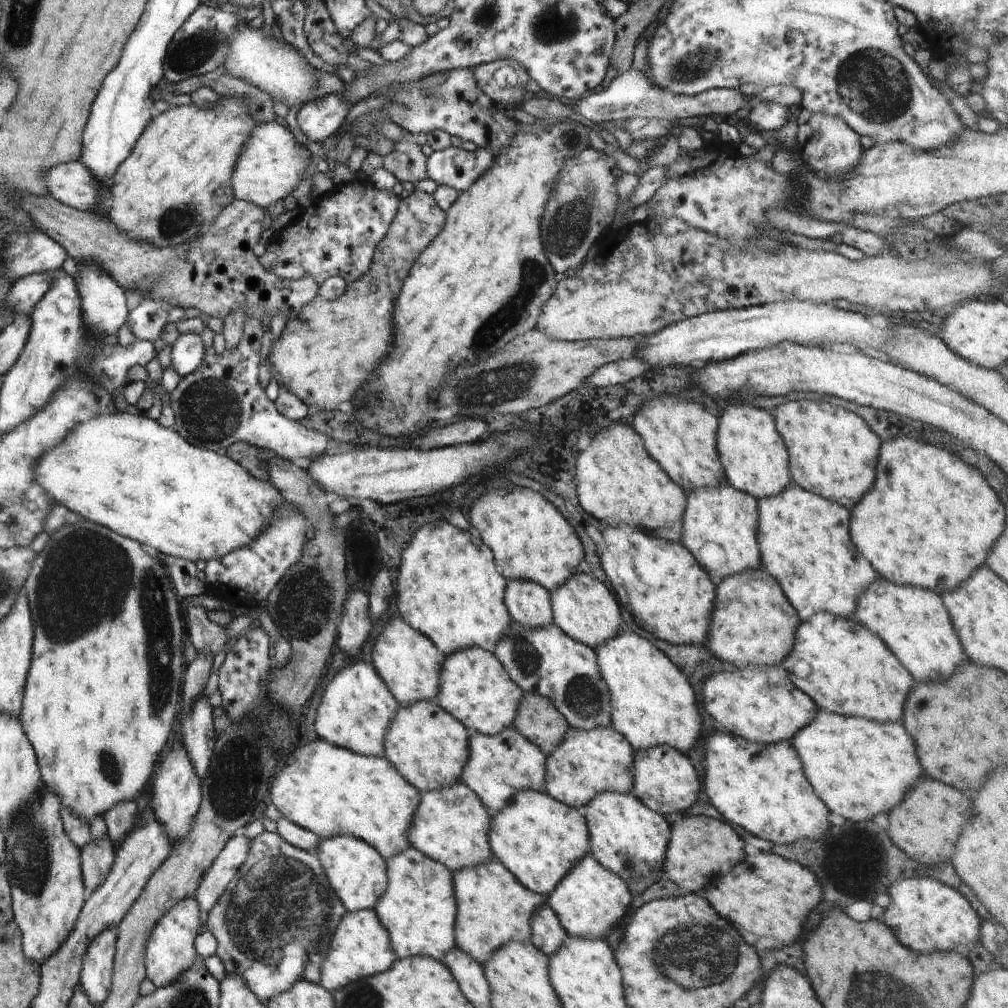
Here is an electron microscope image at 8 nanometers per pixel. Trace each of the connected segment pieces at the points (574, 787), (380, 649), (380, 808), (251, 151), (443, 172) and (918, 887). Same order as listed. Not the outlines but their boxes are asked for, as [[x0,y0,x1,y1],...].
[[544,727,634,811],[372,619,447,707],[267,738,421,861],[230,121,311,209],[426,146,497,193],[884,877,981,954]]

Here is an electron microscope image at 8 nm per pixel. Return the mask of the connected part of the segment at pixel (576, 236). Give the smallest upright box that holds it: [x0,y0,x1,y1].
[541,146,622,276]

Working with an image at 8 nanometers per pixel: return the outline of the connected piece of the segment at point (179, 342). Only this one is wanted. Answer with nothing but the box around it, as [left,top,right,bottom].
[171,334,205,378]

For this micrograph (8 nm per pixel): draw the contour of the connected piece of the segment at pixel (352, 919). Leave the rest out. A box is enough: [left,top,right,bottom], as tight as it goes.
[319,909,398,992]

